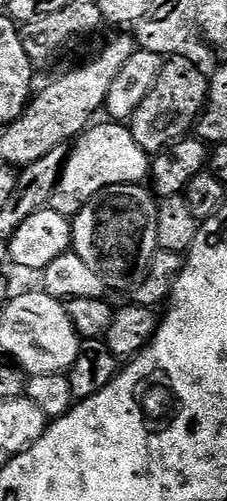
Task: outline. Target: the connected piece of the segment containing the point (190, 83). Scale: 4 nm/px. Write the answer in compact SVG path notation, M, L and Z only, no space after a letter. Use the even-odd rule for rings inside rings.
M169 56L162 61L161 71L151 92L147 92L143 104L135 108L133 117L127 123L131 136L135 136L135 144L139 144L139 148L143 148L150 156L156 156L161 151L168 150L174 143L186 137L196 127L197 119L205 110L205 102L209 99L210 75L204 74L191 59L185 57L189 56Z

